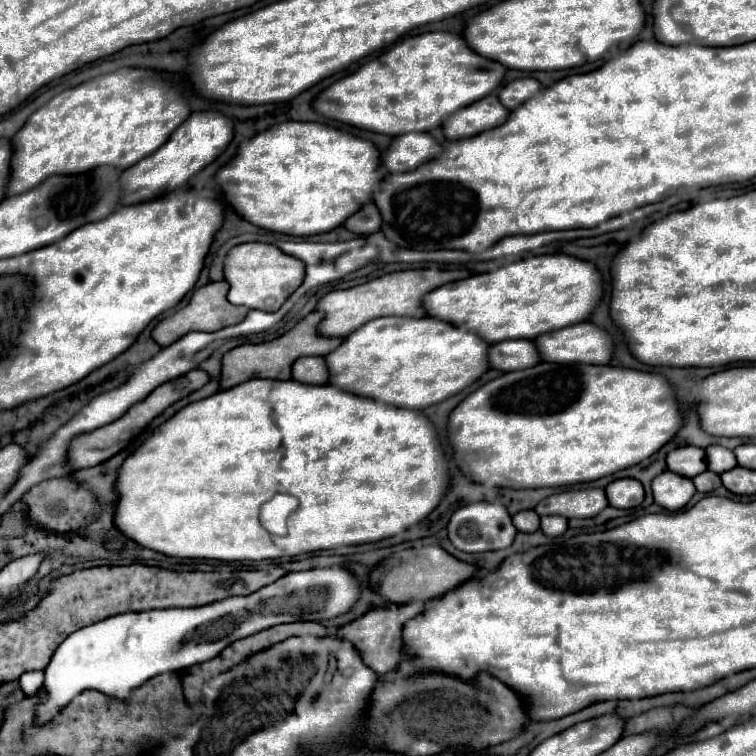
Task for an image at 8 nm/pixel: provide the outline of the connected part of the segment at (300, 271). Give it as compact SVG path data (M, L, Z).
M248 242L234 246L224 262L224 278L230 284L228 300L236 306L248 306L264 312L276 312L290 294L304 282L304 262L284 254L274 244Z

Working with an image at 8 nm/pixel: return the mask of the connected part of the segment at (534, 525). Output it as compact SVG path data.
M522 510L514 514L512 522L520 532L536 532L540 528L540 516L534 510Z

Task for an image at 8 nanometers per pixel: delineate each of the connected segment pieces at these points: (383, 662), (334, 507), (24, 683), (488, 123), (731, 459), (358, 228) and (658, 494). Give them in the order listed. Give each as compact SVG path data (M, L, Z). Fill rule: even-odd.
M392 604L390 608L374 608L370 612L366 612L364 616L360 616L358 620L346 624L344 628L338 630L338 636L340 638L346 638L350 640L358 650L360 654L364 654L364 662L376 672L376 674L388 674L400 660L402 660L402 642L400 642L400 632L402 632L402 626L408 618L416 616L418 612L422 610L422 604L402 604L402 606L396 606Z
M254 378L248 382L242 382L230 390L220 390L210 398L198 400L182 408L178 414L174 414L166 424L162 424L158 430L154 430L124 462L118 474L116 490L120 492L120 502L116 510L116 526L122 530L124 536L136 540L144 548L152 548L156 552L162 552L166 556L178 556L178 558L212 558L212 560L274 560L274 558L292 558L306 552L318 552L318 550L332 550L340 546L356 546L356 544L368 544L378 542L390 536L400 534L400 530L408 530L410 526L422 522L450 492L450 464L448 456L442 452L442 444L438 440L438 432L432 424L432 420L422 410L406 410L388 406L382 402L376 402L372 398L354 396L348 394L332 384L300 384L296 380L268 380L268 378ZM284 492L298 498L300 506L296 512L290 514L288 522L288 534L286 536L274 536L268 534L260 520L258 512L264 502L268 502L274 494Z
M42 670L26 672L26 674L22 674L22 676L20 676L20 686L22 686L22 690L24 690L24 694L26 694L26 696L36 694L36 692L40 690L42 682L44 682L44 672L42 672Z
M490 94L482 98L480 102L466 106L458 110L456 114L448 116L442 124L444 134L448 140L460 140L470 138L472 134L480 134L484 130L490 130L492 126L500 126L504 118L508 118L508 110L500 104L496 94Z
M708 446L706 448L706 462L708 462L708 470L722 474L722 472L732 470L736 466L736 456L732 450L728 450L724 446Z
M368 202L354 216L350 216L344 226L354 234L374 234L380 230L380 210L376 210L376 206Z
M670 470L658 474L652 482L654 502L672 512L684 508L690 502L694 492L696 492L696 488L694 488L692 480L688 480L680 474L672 474Z

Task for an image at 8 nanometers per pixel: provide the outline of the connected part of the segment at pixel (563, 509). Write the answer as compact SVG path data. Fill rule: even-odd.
M582 488L582 490L564 490L544 498L534 510L540 516L560 514L564 518L592 518L608 506L606 494L602 488Z

